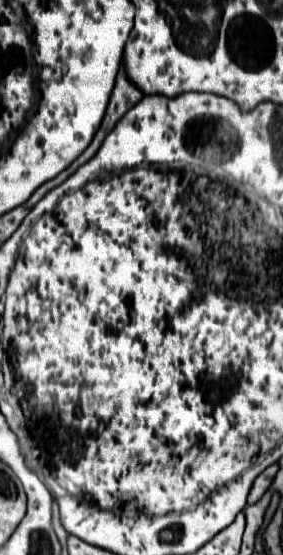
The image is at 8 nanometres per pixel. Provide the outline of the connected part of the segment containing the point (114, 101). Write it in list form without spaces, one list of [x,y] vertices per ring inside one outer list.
[[[120,68],[118,76],[116,76],[114,90],[112,90],[112,96],[110,96],[110,102],[108,102],[106,116],[104,116],[104,120],[102,120],[102,126],[116,126],[116,122],[118,122],[142,96],[144,96],[144,94],[142,94],[134,84],[130,84],[130,80],[126,78],[124,68]]]

